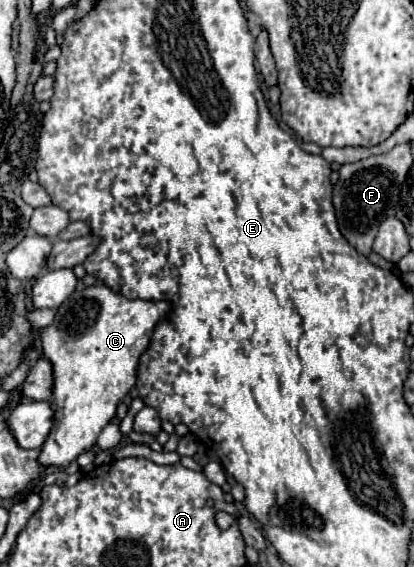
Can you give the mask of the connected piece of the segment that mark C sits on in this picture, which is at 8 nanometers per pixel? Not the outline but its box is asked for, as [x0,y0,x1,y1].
[38,285,172,467]

